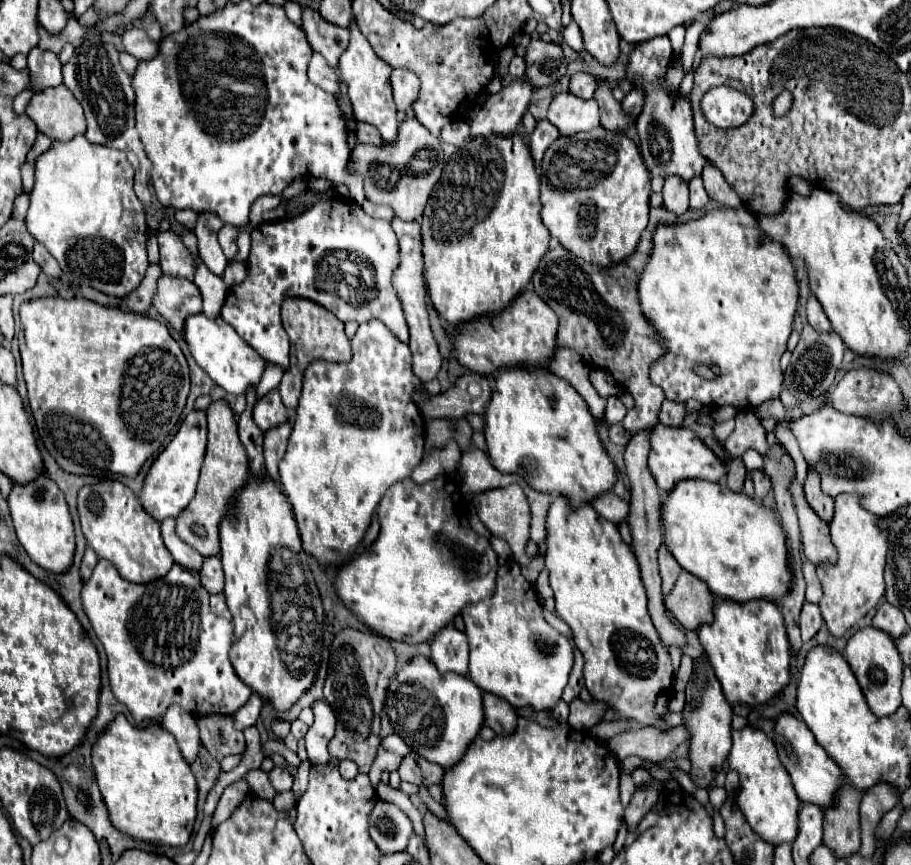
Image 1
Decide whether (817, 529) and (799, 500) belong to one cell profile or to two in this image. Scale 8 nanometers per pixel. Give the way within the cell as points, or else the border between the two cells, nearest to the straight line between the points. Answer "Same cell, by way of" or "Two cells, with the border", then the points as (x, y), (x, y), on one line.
Same cell, by way of (806, 516)

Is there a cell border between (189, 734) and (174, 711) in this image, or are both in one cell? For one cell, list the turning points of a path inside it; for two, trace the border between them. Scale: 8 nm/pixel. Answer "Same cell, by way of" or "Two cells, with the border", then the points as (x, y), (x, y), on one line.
Same cell, by way of (184, 735)

